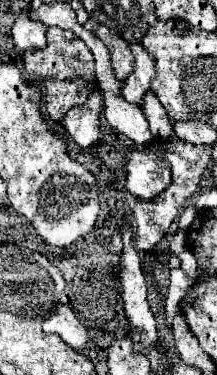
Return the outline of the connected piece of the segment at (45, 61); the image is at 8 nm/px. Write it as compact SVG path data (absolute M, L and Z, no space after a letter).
M48 28L46 48L24 52L24 68L30 74L42 74L40 86L44 86L46 110L54 122L60 122L70 108L84 104L96 86L94 56L90 48L84 42L80 42L70 30Z

